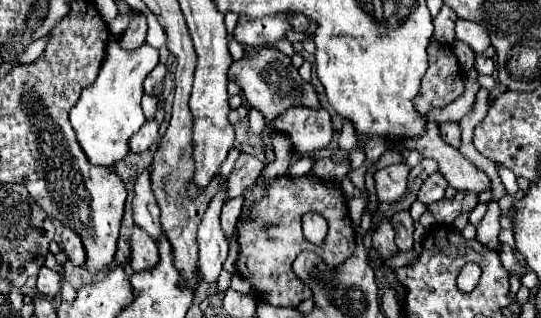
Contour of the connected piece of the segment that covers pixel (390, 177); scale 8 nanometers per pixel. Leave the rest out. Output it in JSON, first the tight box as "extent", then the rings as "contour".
{"extent":[374,164,410,202],"contour":[[[402,164],[386,166],[374,174],[376,180],[376,196],[378,202],[396,202],[406,192],[406,178],[410,168]]]}

